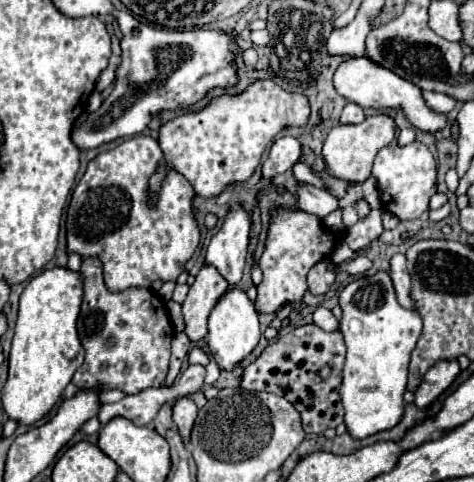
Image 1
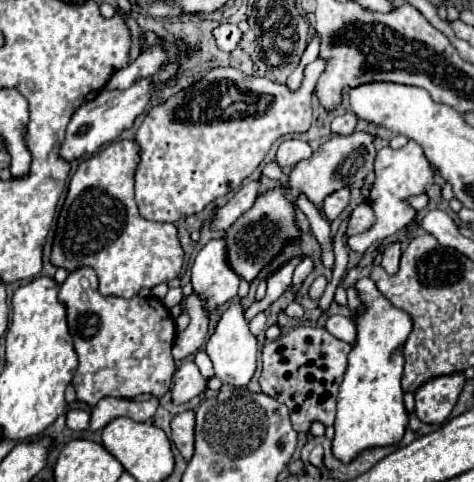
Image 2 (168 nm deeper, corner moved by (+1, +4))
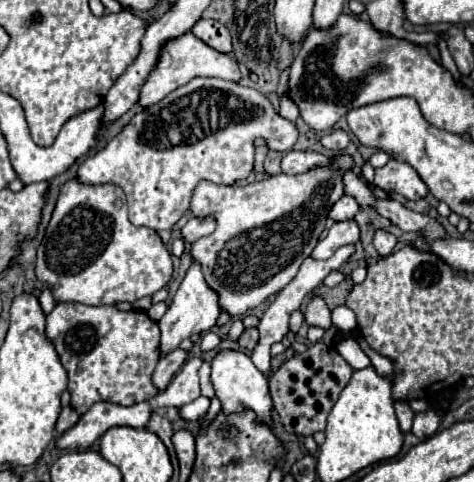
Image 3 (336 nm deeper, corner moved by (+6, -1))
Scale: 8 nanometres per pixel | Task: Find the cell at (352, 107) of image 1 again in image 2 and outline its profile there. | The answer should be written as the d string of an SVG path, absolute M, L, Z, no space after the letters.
M348 112L344 116L336 116L334 122L332 122L332 132L334 134L342 134L342 136L352 134L354 128L356 128L356 122L358 122L358 118L352 112Z

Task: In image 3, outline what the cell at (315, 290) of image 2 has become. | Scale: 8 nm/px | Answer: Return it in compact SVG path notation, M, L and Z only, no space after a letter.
M311 295L307 309L305 309L305 321L309 325L317 325L317 327L323 327L323 329L327 329L331 325L331 311L329 311L327 303L323 301L323 297Z

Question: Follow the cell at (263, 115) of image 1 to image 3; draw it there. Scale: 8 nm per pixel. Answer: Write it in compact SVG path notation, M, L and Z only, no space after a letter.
M197 77L185 87L169 93L165 99L137 113L131 123L113 137L103 151L95 157L89 157L77 177L81 183L101 185L115 183L119 185L129 203L129 221L139 227L149 227L153 231L171 229L187 211L193 197L193 191L199 181L211 181L217 185L233 185L243 181L253 171L255 161L255 139L265 139L271 151L291 151L299 139L299 129L293 121L281 117L271 101L257 89L243 87L239 83L229 83L225 79Z

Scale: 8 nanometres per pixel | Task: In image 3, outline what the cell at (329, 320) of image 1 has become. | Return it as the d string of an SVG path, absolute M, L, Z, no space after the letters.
M353 337L341 339L341 341L335 345L335 349L339 351L339 355L341 355L353 369L363 369L363 367L371 365L369 357L361 351L359 343L357 343Z

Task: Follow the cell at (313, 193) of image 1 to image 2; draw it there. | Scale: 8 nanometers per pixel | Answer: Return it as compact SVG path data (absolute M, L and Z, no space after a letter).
M342 188L342 190L338 190L326 198L322 210L326 212L328 220L332 222L348 208L348 204L350 204L350 188Z

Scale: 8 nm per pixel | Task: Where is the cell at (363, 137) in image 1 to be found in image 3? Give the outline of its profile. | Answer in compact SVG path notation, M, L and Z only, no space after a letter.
M339 153L331 159L325 167L313 167L299 175L273 175L265 177L259 183L249 183L245 187L235 185L215 185L209 181L201 181L193 193L191 199L191 213L195 217L207 217L213 215L217 219L215 233L199 239L193 243L191 257L201 263L205 281L211 289L219 291L219 305L229 315L243 315L245 311L257 307L263 303L269 295L279 293L291 279L297 275L301 263L305 257L311 255L315 249L321 231L325 229L327 213L333 207L333 203L345 195L343 175L345 171L353 171L353 157L347 153Z

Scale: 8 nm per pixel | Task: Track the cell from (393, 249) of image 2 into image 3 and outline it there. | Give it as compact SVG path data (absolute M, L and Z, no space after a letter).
M377 231L377 233L375 233L375 239L373 239L373 245L375 245L375 249L377 249L377 253L379 253L381 257L387 257L387 255L391 255L391 251L395 249L397 239L395 239L395 235L391 235L391 233Z

